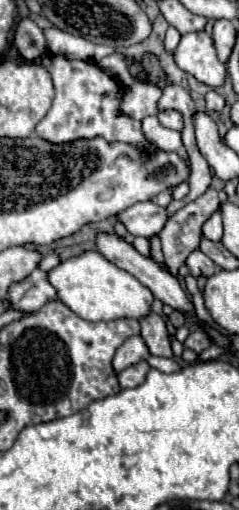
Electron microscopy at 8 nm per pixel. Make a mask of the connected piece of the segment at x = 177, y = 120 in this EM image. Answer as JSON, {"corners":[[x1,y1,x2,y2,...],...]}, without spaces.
{"corners":[[163,110,163,112,157,114,157,118,165,128,171,128,171,130,177,130,177,132,183,130,183,116,175,110]]}

